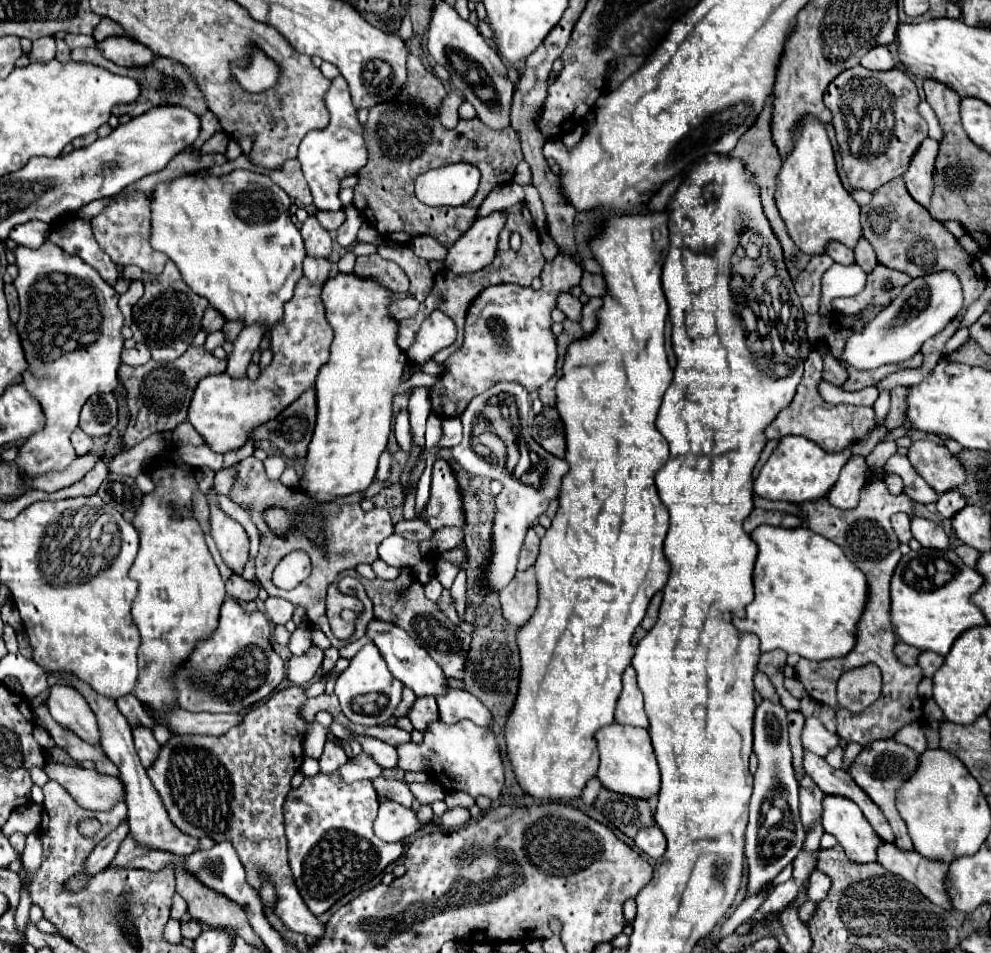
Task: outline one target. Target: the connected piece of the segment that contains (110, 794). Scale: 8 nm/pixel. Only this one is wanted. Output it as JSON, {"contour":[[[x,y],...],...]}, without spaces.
{"contour":[[[48,763],[44,771],[48,779],[58,781],[84,809],[110,811],[118,801],[126,799],[122,779],[98,773],[96,769]]]}

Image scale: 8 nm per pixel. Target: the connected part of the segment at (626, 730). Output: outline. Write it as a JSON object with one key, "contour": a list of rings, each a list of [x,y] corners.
{"contour":[[[612,723],[596,731],[596,743],[600,751],[598,781],[604,787],[622,795],[642,797],[642,799],[648,799],[650,795],[660,791],[660,773],[658,773],[654,749],[650,743],[650,735],[646,729]]]}

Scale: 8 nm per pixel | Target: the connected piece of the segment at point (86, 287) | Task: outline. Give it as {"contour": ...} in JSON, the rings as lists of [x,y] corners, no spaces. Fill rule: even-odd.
{"contour":[[[44,241],[38,249],[18,245],[14,257],[18,277],[14,285],[6,285],[4,291],[10,319],[12,323],[18,321],[16,329],[28,363],[28,369],[22,373],[22,383],[28,393],[38,399],[46,417],[44,429],[36,431],[20,445],[14,461],[16,467],[20,467],[20,473],[24,473],[24,479],[36,479],[36,475],[48,471],[62,471],[76,459],[70,437],[60,435],[60,419],[78,419],[80,409],[90,395],[116,389],[116,369],[120,365],[124,343],[120,333],[124,315],[120,315],[118,309],[118,293],[98,275],[98,271],[82,259],[64,253],[58,245],[50,241]]]}

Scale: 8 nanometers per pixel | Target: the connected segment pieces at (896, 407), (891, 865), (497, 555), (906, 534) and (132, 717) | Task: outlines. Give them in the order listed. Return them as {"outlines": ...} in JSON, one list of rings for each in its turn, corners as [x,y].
{"outlines":[[[[896,387],[890,391],[892,395],[892,403],[890,403],[890,411],[886,415],[886,429],[896,429],[904,423],[904,409],[906,409],[906,387]]],[[[880,843],[878,861],[892,871],[894,875],[904,877],[906,881],[914,883],[920,893],[932,903],[950,909],[950,899],[944,887],[948,863],[938,859],[922,859],[918,851],[900,851],[894,843]]],[[[502,381],[502,383],[496,383],[492,389],[488,389],[484,395],[478,395],[472,399],[472,403],[466,407],[466,411],[460,415],[462,419],[462,425],[464,425],[464,439],[460,445],[452,447],[452,457],[460,463],[460,467],[464,471],[468,471],[470,475],[480,475],[480,477],[490,477],[490,479],[496,479],[502,483],[502,493],[496,495],[496,517],[494,517],[494,523],[492,523],[492,551],[490,551],[490,559],[488,563],[482,567],[480,571],[480,577],[478,577],[478,591],[502,591],[514,577],[516,573],[516,565],[518,565],[518,557],[520,557],[520,549],[522,549],[522,543],[524,543],[524,537],[526,537],[526,531],[528,527],[536,521],[536,517],[540,513],[546,511],[548,503],[552,499],[558,497],[558,487],[560,487],[560,479],[562,475],[568,471],[568,465],[564,463],[564,459],[558,459],[554,455],[548,455],[548,451],[544,451],[532,437],[524,437],[528,443],[530,443],[530,449],[536,451],[540,455],[540,459],[546,461],[546,473],[540,481],[540,487],[532,487],[532,485],[524,485],[522,481],[518,479],[512,479],[512,475],[506,471],[506,469],[500,469],[500,467],[494,467],[494,465],[488,465],[488,461],[480,455],[476,455],[472,451],[472,445],[470,445],[470,429],[472,429],[472,423],[476,419],[476,415],[486,407],[488,399],[494,397],[494,395],[500,395],[500,393],[508,393],[508,395],[514,395],[516,399],[516,405],[518,405],[518,415],[520,415],[520,421],[522,421],[522,431],[530,431],[530,423],[528,423],[528,411],[530,411],[530,401],[528,401],[528,391],[524,391],[524,387],[520,387],[520,383],[508,383],[508,381]]],[[[908,513],[892,515],[892,527],[894,527],[900,543],[910,543],[912,531],[910,531],[910,515]]],[[[124,695],[124,697],[116,699],[116,705],[118,705],[118,709],[122,711],[122,715],[128,719],[130,725],[142,723],[144,727],[152,729],[154,725],[160,724],[169,729],[168,725],[159,721],[154,721],[154,719],[144,711],[144,707],[142,707],[142,703],[136,699],[136,695]]]]}

